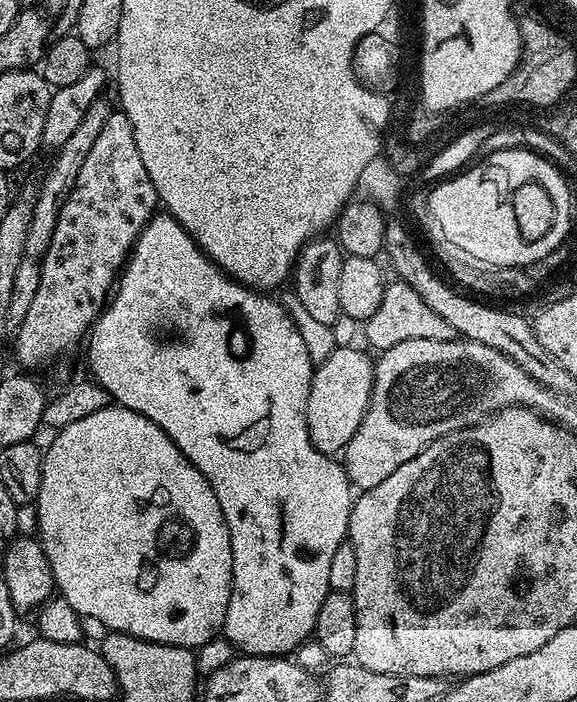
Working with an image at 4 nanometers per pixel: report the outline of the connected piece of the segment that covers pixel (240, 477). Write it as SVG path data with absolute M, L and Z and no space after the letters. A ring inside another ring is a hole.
M157 214L149 220L136 239L132 254L114 285L110 299L86 337L87 344L88 368L93 372L91 375L95 383L102 385L119 407L129 408L150 418L150 422L162 429L178 446L178 450L182 450L182 454L186 454L191 464L208 479L218 498L218 506L222 506L232 547L232 593L222 629L223 639L237 653L246 656L288 656L295 653L296 647L316 631L318 610L322 610L322 602L330 591L330 558L334 558L334 550L345 543L348 535L354 488L343 463L325 452L319 452L310 442L306 426L306 402L310 398L314 363L307 353L306 342L302 340L298 326L292 321L287 309L275 295L247 288L245 284L233 280L197 246L195 238L173 216Z

